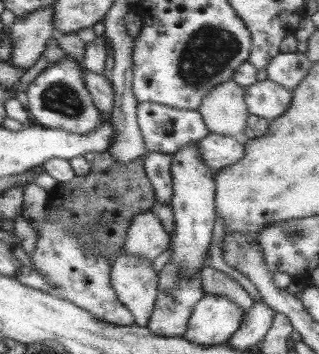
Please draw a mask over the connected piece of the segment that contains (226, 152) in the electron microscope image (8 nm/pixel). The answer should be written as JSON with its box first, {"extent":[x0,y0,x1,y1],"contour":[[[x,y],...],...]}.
{"extent":[198,133,244,172],"contour":[[[210,133],[204,136],[198,144],[198,154],[202,162],[217,172],[221,168],[238,162],[244,157],[244,144],[236,138]]]}

